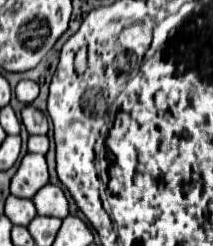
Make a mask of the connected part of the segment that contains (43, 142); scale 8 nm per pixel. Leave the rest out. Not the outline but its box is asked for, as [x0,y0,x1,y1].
[29,135,49,155]

